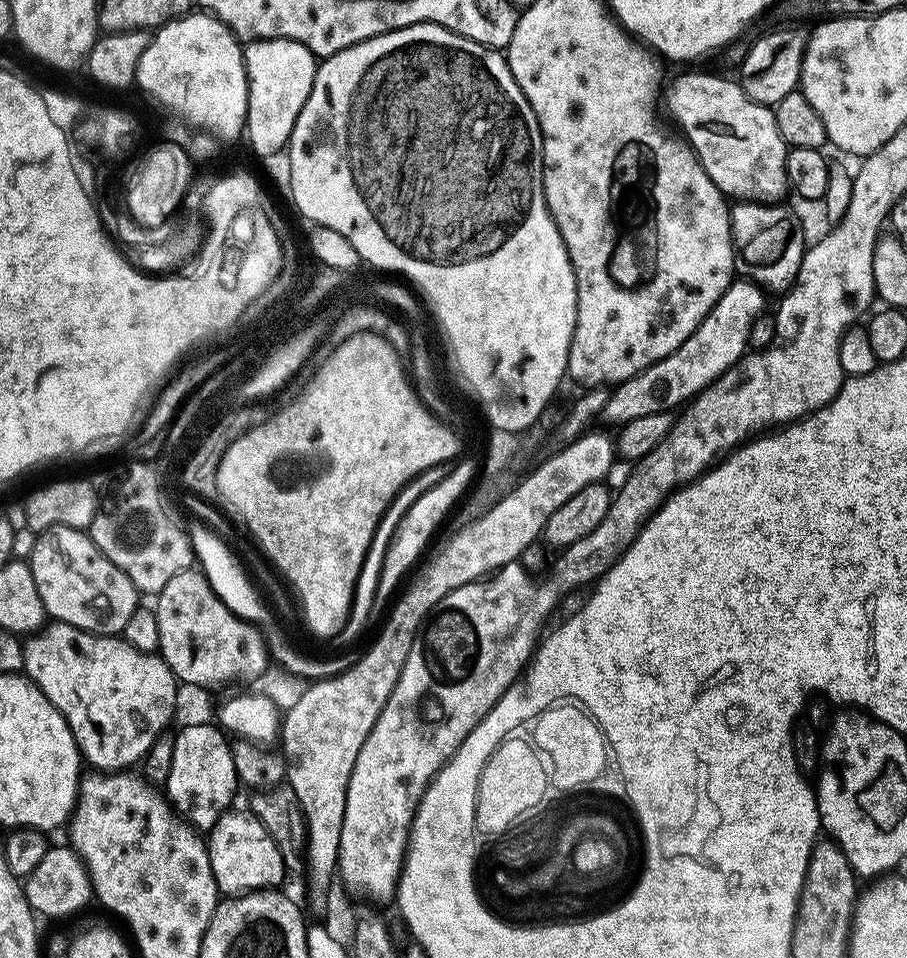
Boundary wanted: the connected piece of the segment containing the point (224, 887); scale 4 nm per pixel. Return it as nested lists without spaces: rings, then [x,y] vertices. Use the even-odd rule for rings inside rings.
[[[229,810],[218,818],[206,836],[206,847],[217,889],[224,894],[247,894],[272,890],[283,882],[286,869],[282,854],[274,846],[274,838],[266,834],[266,826],[247,811]]]

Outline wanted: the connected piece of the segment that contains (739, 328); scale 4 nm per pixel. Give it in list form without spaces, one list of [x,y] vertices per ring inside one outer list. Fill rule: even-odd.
[[[747,278],[733,279],[722,298],[718,298],[694,334],[690,334],[690,338],[686,338],[678,350],[634,374],[629,380],[620,381],[611,389],[603,415],[624,424],[646,414],[672,412],[683,400],[688,402],[699,396],[749,351],[748,335],[756,321],[765,315],[764,295],[766,292],[761,285]]]

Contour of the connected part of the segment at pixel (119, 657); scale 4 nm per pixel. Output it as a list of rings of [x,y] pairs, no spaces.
[[[59,622],[49,623],[47,626],[31,637],[32,641],[24,644],[24,672],[29,680],[33,680],[46,694],[46,698],[62,714],[62,718],[68,724],[68,729],[72,731],[72,737],[76,740],[76,746],[80,749],[80,755],[85,761],[88,760],[93,764],[93,769],[99,770],[104,774],[115,774],[121,770],[131,769],[131,764],[139,765],[144,756],[151,750],[152,744],[162,735],[166,729],[173,723],[175,714],[175,692],[178,685],[176,675],[170,670],[170,666],[164,661],[163,656],[150,652],[139,652],[134,650],[119,635],[114,636],[97,636],[94,632],[87,632],[81,628],[75,628],[69,624]]]

